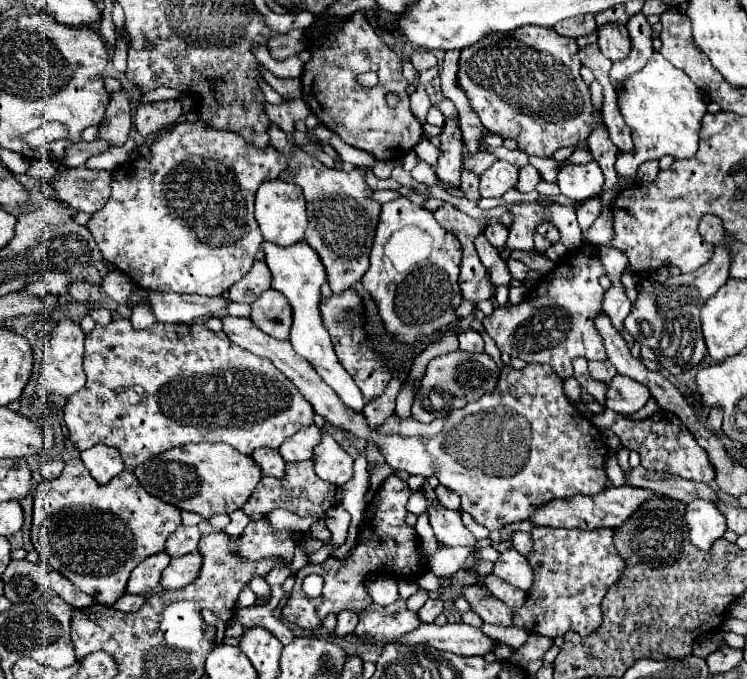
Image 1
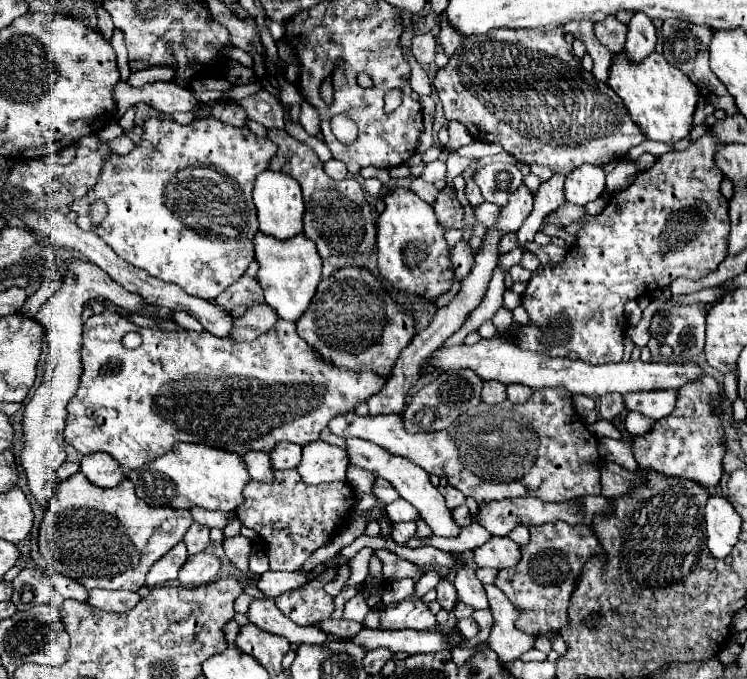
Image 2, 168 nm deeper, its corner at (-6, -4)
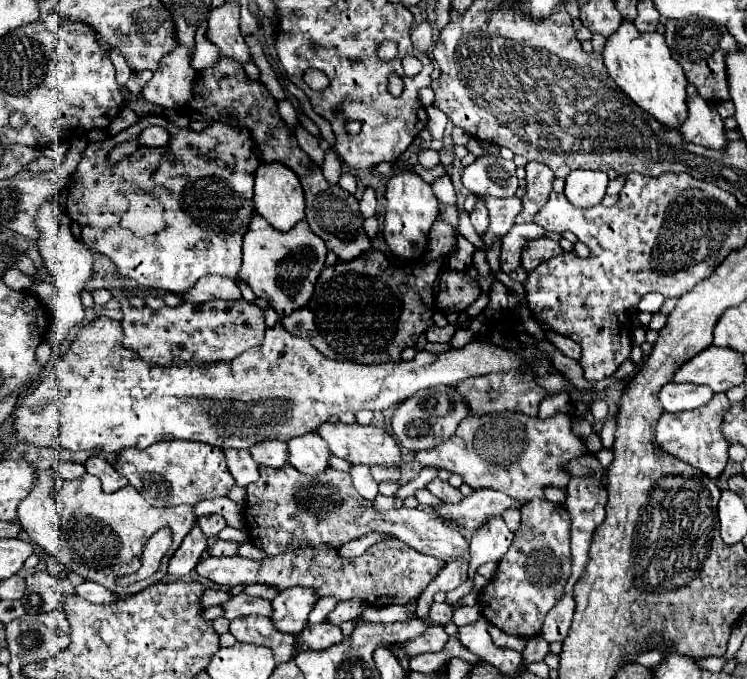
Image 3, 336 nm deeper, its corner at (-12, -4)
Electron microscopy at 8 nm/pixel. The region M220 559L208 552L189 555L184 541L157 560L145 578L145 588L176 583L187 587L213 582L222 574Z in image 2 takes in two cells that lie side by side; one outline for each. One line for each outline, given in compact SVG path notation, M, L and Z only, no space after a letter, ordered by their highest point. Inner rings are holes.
M184 541L178 542L169 553L157 560L145 578L145 588L176 583L179 572L188 559L188 549Z
M208 552L188 555L188 559L177 576L176 584L187 587L213 582L216 577L222 574L220 559Z

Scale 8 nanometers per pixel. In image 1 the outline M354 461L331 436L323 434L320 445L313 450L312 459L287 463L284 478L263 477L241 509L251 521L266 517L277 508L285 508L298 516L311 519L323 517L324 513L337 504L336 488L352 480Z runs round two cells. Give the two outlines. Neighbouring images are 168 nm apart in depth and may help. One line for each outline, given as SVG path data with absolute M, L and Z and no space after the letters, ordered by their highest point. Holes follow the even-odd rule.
M323 434L320 445L314 448L312 459L316 475L336 487L354 476L355 460L328 434Z
M313 459L289 462L284 478L263 477L241 509L250 517L251 521L266 517L269 512L277 508L285 508L298 516L316 519L323 517L324 513L337 504L336 488L336 485L332 485L316 475Z

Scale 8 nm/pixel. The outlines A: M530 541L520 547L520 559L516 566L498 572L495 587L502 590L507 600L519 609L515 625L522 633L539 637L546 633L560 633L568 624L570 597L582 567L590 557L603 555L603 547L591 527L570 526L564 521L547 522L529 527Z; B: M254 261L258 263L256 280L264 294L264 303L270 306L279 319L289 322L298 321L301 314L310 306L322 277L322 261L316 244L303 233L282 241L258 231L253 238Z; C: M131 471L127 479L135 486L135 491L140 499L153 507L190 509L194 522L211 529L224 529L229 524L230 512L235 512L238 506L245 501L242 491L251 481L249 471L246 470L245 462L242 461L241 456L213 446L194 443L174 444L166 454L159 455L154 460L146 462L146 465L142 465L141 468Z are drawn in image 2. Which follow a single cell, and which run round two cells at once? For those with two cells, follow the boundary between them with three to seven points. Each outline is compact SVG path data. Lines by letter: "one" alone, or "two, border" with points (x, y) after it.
A: one
B: one
C: two, border (190, 509), (195, 505), (229, 512)

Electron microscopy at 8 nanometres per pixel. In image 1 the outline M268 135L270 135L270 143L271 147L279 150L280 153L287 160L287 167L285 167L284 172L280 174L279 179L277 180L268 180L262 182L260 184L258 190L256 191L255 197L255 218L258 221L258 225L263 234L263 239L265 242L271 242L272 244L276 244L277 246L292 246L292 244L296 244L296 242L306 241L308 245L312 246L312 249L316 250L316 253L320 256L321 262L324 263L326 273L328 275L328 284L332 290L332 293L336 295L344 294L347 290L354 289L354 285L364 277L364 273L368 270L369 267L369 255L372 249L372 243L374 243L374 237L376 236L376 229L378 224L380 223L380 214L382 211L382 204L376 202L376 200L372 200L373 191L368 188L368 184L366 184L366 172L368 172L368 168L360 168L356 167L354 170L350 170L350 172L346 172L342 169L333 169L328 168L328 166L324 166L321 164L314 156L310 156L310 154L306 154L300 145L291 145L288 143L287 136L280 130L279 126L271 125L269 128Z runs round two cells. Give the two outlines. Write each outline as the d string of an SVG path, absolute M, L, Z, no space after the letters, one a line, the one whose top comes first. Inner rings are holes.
M271 125L268 135L270 135L271 147L279 150L287 160L287 167L280 174L279 179L285 182L292 182L300 186L304 198L307 202L308 227L306 227L305 241L320 256L324 263L328 275L328 284L332 293L336 295L344 294L347 290L354 289L354 285L364 277L364 273L369 267L369 255L376 236L376 229L380 223L380 214L382 204L372 200L373 191L366 184L366 172L368 168L356 167L350 172L342 169L328 168L321 164L314 156L306 154L300 145L291 145L288 143L287 136L280 130L279 126Z
M281 179L262 182L256 191L255 218L265 242L287 247L296 242L305 241L308 214L302 189L292 182Z

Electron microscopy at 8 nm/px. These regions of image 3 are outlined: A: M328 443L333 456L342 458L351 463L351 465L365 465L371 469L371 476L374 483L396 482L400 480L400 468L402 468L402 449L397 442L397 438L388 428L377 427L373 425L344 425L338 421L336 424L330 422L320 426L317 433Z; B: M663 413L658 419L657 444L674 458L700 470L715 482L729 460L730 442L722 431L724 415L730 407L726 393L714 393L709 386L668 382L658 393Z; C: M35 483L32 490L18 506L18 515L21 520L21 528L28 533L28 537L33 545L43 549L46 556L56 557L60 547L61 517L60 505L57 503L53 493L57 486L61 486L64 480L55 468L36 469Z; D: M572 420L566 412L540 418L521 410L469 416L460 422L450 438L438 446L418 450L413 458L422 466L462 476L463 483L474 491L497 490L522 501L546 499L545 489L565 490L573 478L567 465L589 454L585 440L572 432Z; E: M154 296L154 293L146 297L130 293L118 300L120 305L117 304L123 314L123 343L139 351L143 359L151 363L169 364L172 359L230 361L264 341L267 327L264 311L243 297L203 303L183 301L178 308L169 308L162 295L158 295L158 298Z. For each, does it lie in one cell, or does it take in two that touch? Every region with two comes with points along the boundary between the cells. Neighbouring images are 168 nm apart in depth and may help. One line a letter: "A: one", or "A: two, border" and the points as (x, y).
A: two, border (371, 469), (374, 465), (399, 469)
B: two, border (714, 393), (700, 407), (683, 411), (663, 412)
C: one
D: one
E: one

